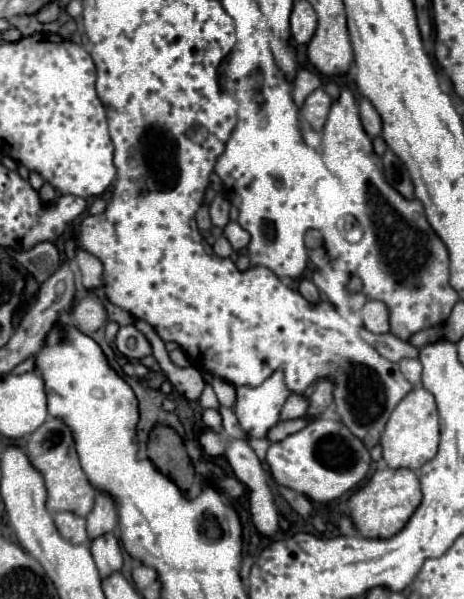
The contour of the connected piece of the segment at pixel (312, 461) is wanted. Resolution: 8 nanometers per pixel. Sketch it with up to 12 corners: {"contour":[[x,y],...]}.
{"contour":[[323,417],[271,443],[277,485],[317,503],[363,481],[369,449]]}

